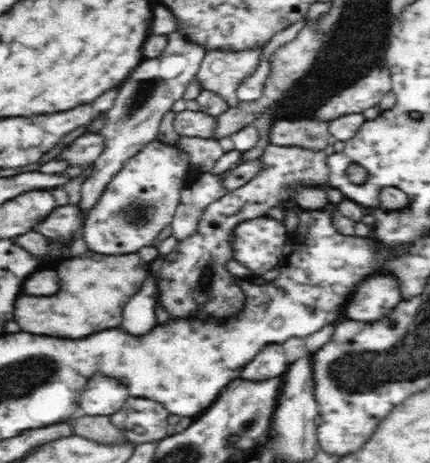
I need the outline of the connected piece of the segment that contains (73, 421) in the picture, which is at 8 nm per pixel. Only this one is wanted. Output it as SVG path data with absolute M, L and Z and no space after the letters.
M82 413L66 421L73 433L102 444L128 443L126 434L110 421L110 416L86 416Z

